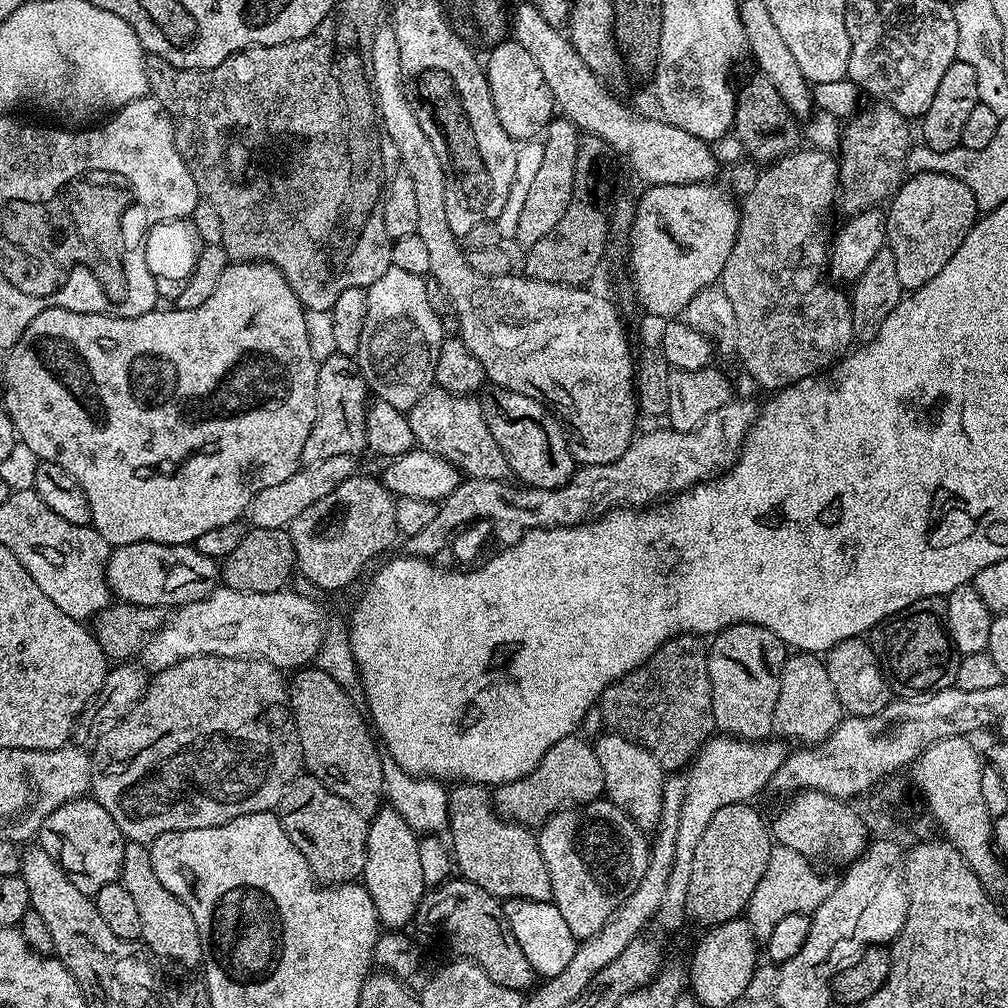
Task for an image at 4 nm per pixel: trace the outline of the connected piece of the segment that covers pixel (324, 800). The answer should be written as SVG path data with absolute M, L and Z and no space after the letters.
M311 774L295 776L290 782L290 786L286 786L286 790L282 794L278 805L278 815L282 830L286 830L290 842L294 842L294 846L300 851L302 858L306 858L312 875L321 885L347 884L363 877L368 853L366 838L368 837L369 821L362 814L358 814L358 810L354 810L354 806L350 806L350 802L338 798L338 794L329 790L319 778Z

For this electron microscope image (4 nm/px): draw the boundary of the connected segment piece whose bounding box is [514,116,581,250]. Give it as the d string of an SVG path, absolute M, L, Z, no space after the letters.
M563 116L553 117L545 128L541 165L538 166L533 181L530 182L529 193L526 194L525 205L522 206L518 230L514 237L515 243L518 242L521 249L527 250L543 235L550 234L572 201L580 137L579 129Z

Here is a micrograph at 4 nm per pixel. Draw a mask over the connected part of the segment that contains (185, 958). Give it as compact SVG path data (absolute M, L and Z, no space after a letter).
M125 843L119 883L124 884L134 898L138 918L142 922L140 940L143 947L153 957L169 956L170 959L185 964L188 967L185 969L195 969L192 967L195 964L197 967L203 961L204 951L200 945L198 926L194 926L194 914L190 914L188 907L177 896L170 894L170 890L166 890L162 882L158 882L158 874L154 874L149 845Z

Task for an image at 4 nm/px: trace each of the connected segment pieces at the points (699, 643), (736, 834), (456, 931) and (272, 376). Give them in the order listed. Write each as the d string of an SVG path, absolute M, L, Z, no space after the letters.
M691 634L667 640L649 660L627 672L624 679L615 680L600 695L599 712L611 731L642 745L665 770L680 770L699 753L716 728L705 641Z
M748 802L722 806L722 810L710 818L710 826L706 826L706 834L698 841L698 850L694 850L684 911L703 926L737 919L747 909L754 886L758 886L762 874L766 874L774 837L766 820L752 807Z
M463 878L445 880L435 890L425 891L416 911L416 920L444 932L455 955L479 966L491 980L498 982L498 986L525 990L537 983L536 972L530 962L526 962L526 954L522 954L522 946L518 946L506 922L503 903L486 894L482 886L474 886L474 882Z
M263 262L229 263L222 278L218 278L218 286L214 286L214 294L210 294L210 298L206 298L206 302L202 302L202 306L198 306L194 310L182 310L175 306L169 308L169 312L153 310L134 318L105 316L102 312L75 312L65 308L47 308L32 319L30 326L26 326L22 338L18 338L18 342L13 348L7 349L6 352L8 361L4 364L4 404L2 404L2 408L7 412L10 422L14 422L17 441L30 446L30 450L34 450L34 454L40 461L54 462L58 466L62 466L62 470L66 470L66 474L70 474L78 482L78 486L82 486L92 511L91 527L96 528L98 534L102 534L102 538L110 546L133 544L143 540L159 544L192 544L200 535L206 534L206 530L215 530L218 526L226 526L230 522L240 520L247 513L254 494L259 494L261 490L266 490L270 486L278 486L278 482L286 482L286 478L290 478L290 474L294 474L301 468L302 446L306 446L306 438L310 438L310 430L316 421L318 361L314 358L314 354L310 354L310 338L306 338L306 318L304 317L306 309L294 294L294 290L290 290L290 282L286 282L286 278L282 278L282 274L273 264Z

